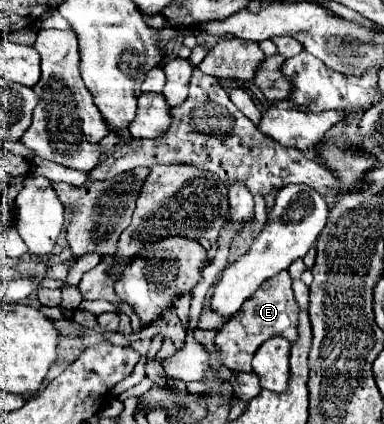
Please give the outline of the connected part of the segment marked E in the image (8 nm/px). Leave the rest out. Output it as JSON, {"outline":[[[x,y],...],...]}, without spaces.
{"outline":[[[282,271],[274,275],[274,279],[266,279],[258,291],[246,299],[246,303],[240,307],[238,313],[230,317],[230,321],[218,331],[214,343],[216,349],[220,351],[220,363],[228,367],[230,371],[252,371],[252,357],[254,351],[270,337],[282,335],[288,341],[294,341],[298,337],[296,325],[298,325],[298,305],[294,301],[294,291],[292,291],[292,279],[288,271]]]}

